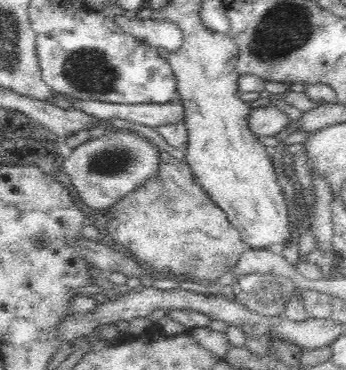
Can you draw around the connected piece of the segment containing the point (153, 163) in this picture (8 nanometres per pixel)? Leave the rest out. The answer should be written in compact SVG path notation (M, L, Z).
M116 130L96 136L71 150L63 170L71 178L77 195L87 208L112 208L124 195L132 193L153 178L159 170L160 150L141 134Z

